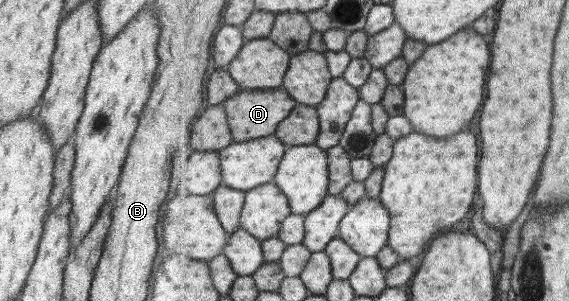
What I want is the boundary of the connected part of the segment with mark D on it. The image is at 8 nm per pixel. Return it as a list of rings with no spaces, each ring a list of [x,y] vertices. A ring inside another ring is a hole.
[[[286,87],[266,90],[243,88],[238,95],[230,97],[224,104],[231,119],[233,134],[238,142],[242,142],[275,135],[281,123],[293,114],[301,102]]]

